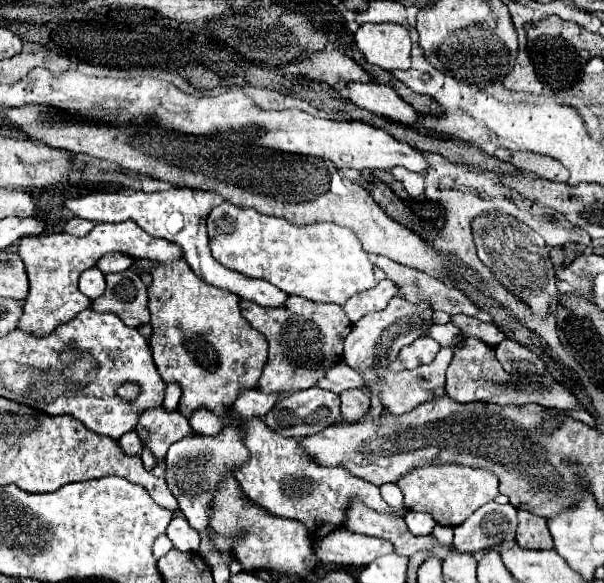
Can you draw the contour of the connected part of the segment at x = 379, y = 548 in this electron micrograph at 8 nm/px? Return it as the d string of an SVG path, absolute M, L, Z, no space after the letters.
M337 528L315 542L315 556L323 564L341 566L367 566L383 554L391 554L393 546L381 538L371 538L363 534L349 532L347 528Z

